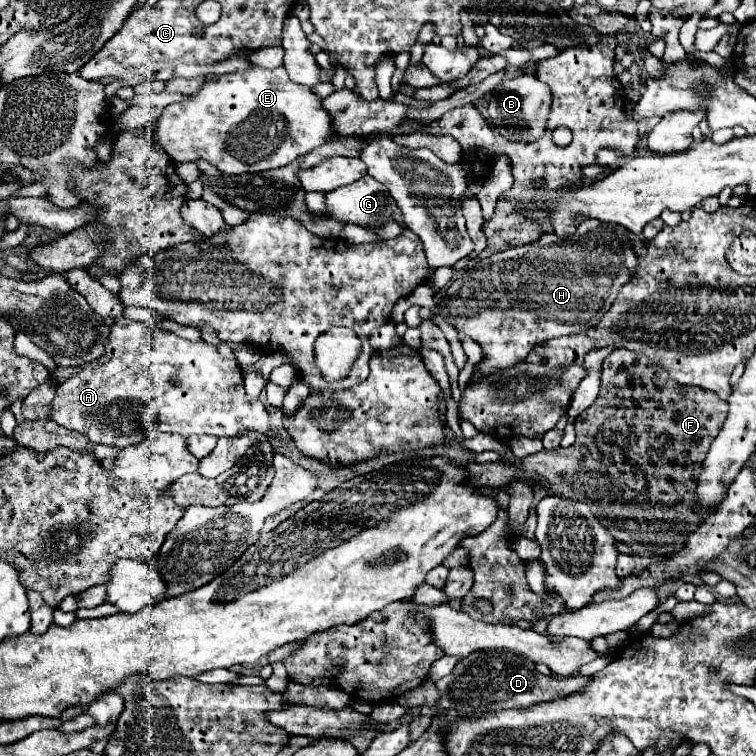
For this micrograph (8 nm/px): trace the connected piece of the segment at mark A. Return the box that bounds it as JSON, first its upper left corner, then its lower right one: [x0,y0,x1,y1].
[51,317,279,447]

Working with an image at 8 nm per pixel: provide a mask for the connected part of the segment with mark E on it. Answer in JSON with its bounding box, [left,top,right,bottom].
[157,65,331,175]

